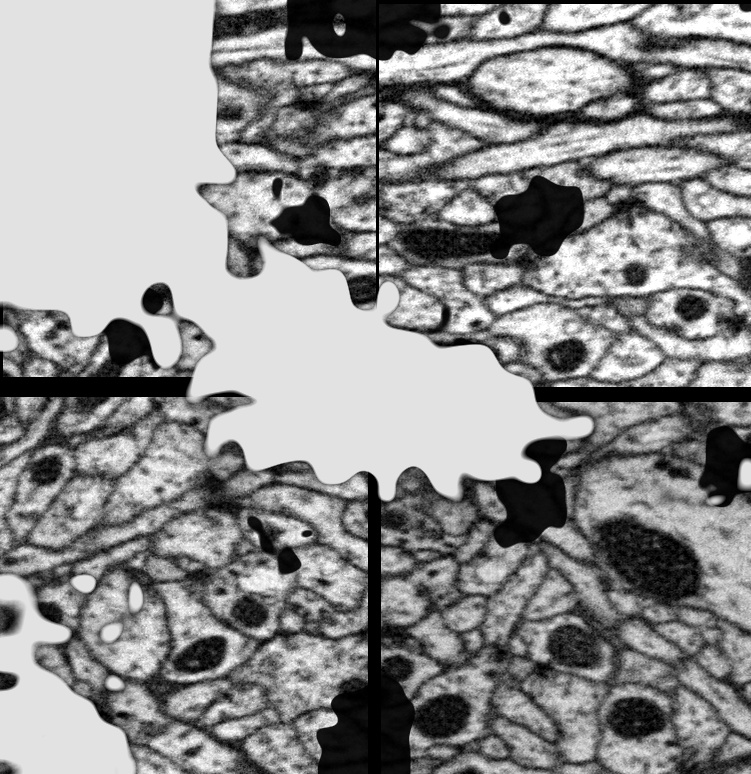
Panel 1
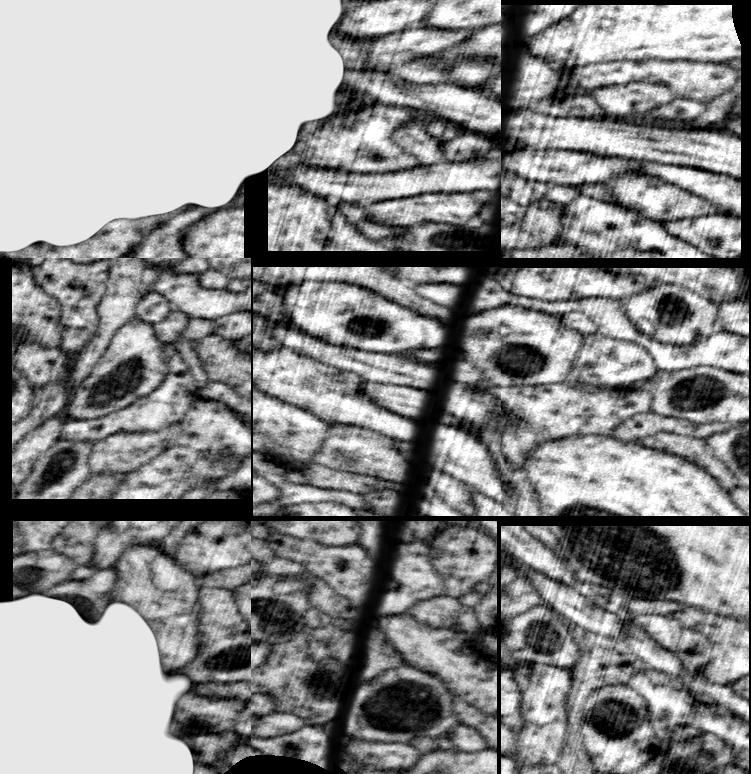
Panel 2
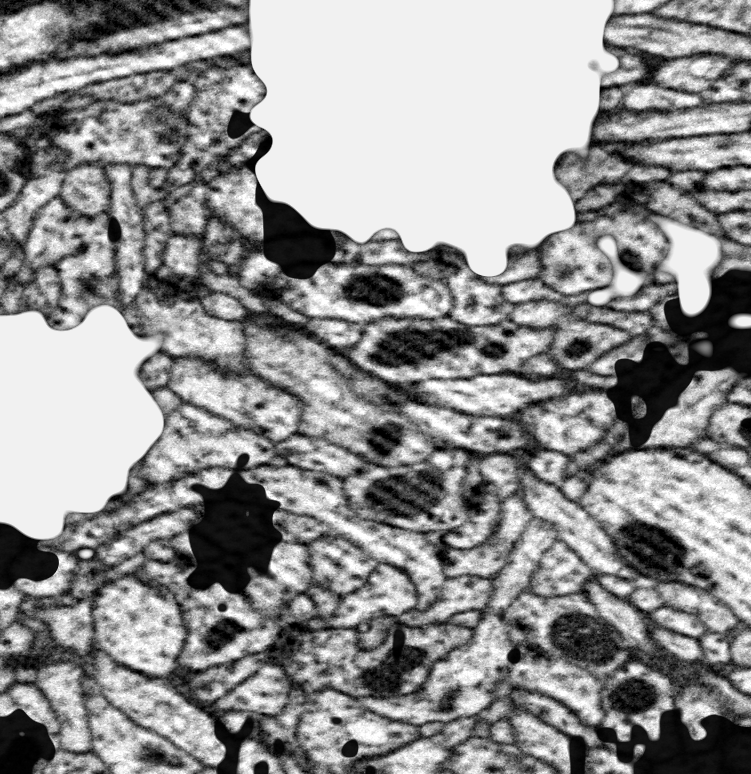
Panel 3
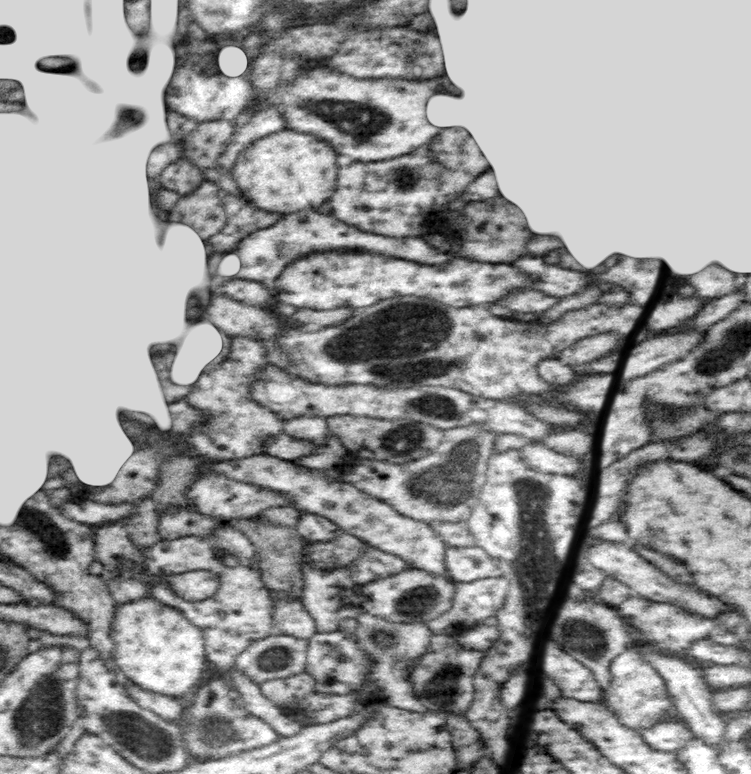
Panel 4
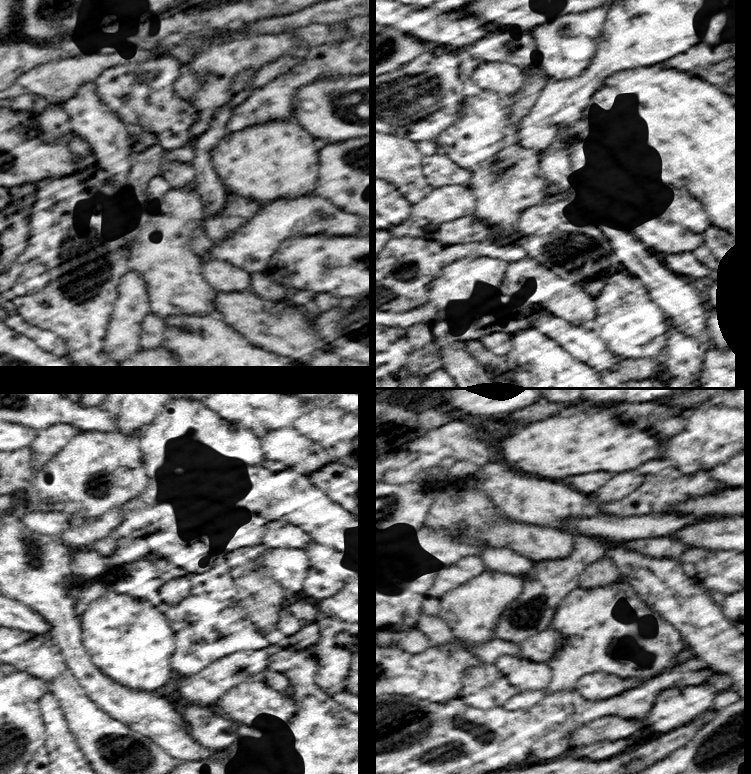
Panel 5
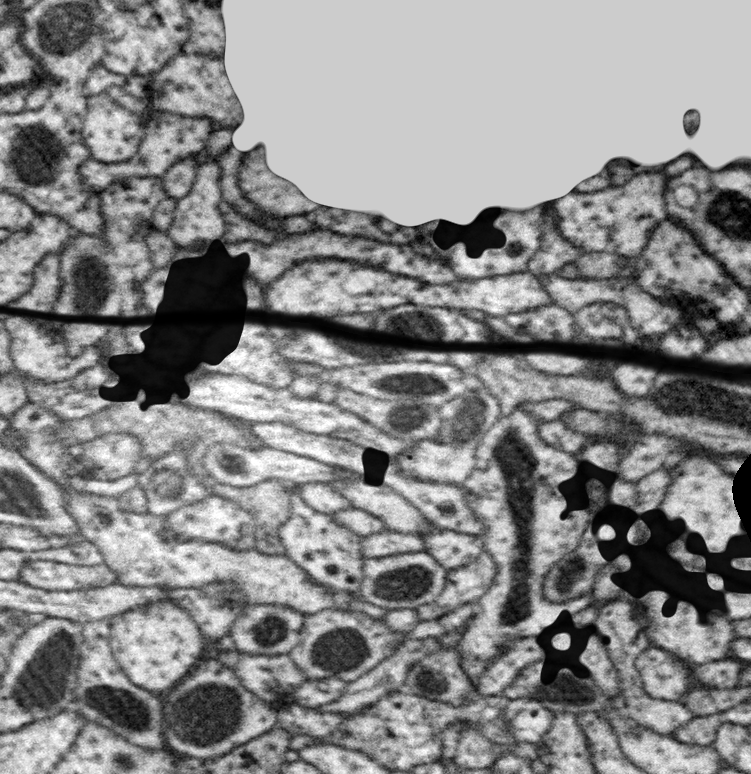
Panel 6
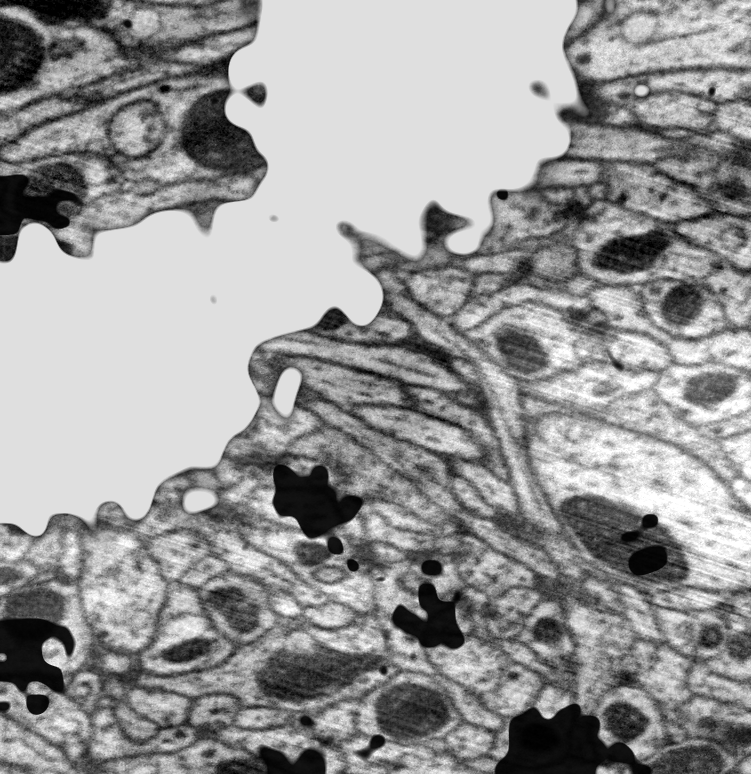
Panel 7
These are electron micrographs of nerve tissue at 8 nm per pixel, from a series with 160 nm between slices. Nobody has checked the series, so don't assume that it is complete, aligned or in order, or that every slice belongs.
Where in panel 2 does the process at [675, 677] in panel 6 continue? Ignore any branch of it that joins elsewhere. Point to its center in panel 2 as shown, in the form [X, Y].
[616, 728]

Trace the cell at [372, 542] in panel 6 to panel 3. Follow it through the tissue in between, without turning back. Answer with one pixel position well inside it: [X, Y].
[334, 563]

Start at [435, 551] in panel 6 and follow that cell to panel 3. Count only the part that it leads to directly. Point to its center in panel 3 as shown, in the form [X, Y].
[485, 562]

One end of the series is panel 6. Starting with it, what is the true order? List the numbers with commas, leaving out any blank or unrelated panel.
6, 4, 5, 3, 1, 2, 7

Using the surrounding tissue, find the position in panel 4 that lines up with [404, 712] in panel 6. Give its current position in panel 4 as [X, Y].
[425, 726]

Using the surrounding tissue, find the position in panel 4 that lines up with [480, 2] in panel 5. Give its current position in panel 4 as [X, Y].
[503, 392]

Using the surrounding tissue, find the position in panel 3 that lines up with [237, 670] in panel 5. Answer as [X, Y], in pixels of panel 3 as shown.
[255, 663]

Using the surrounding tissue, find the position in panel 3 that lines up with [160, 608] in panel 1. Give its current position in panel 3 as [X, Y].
[168, 598]

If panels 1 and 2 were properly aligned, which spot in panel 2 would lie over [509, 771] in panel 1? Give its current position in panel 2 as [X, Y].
[491, 760]

